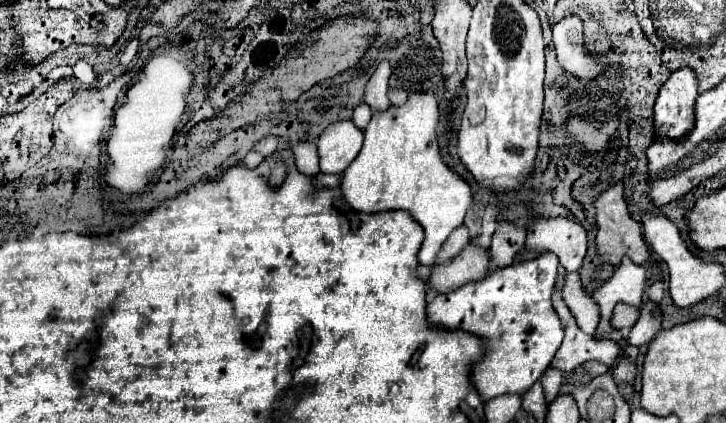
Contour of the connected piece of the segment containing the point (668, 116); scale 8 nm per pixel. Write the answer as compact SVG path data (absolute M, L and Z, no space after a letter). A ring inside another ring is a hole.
M680 68L660 88L654 106L656 136L682 138L694 128L694 104L698 98L698 76L690 68Z

